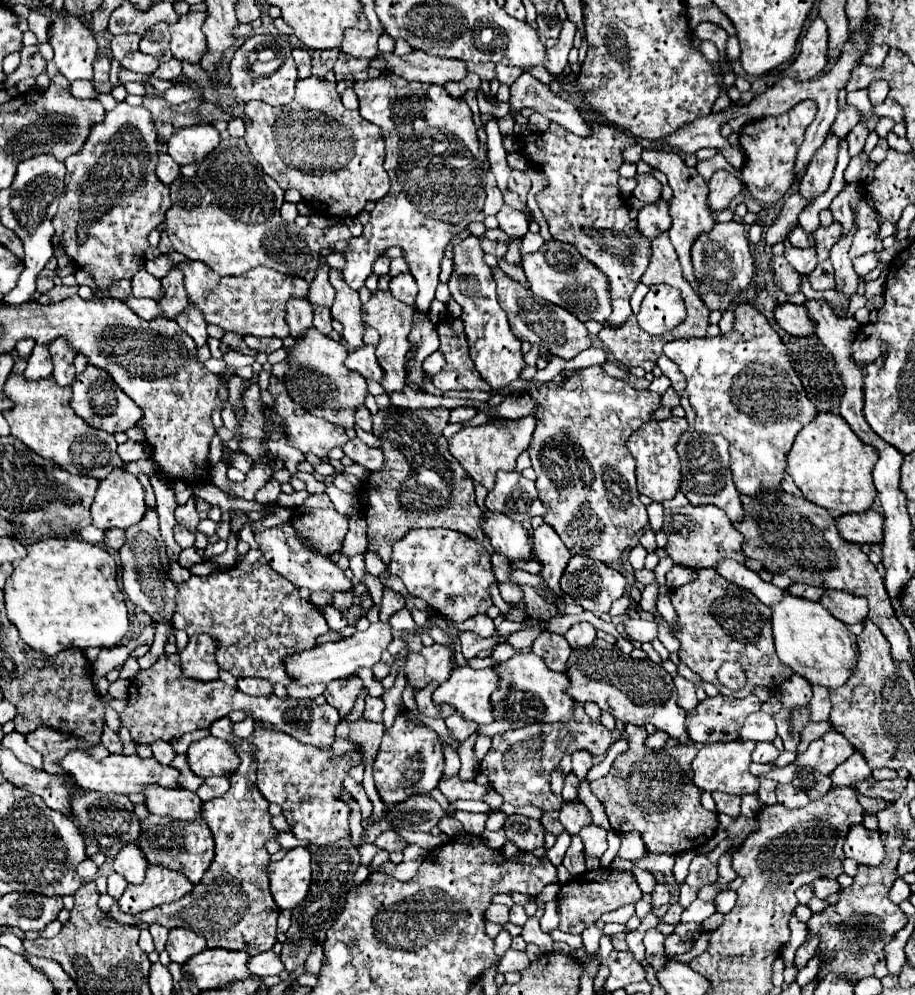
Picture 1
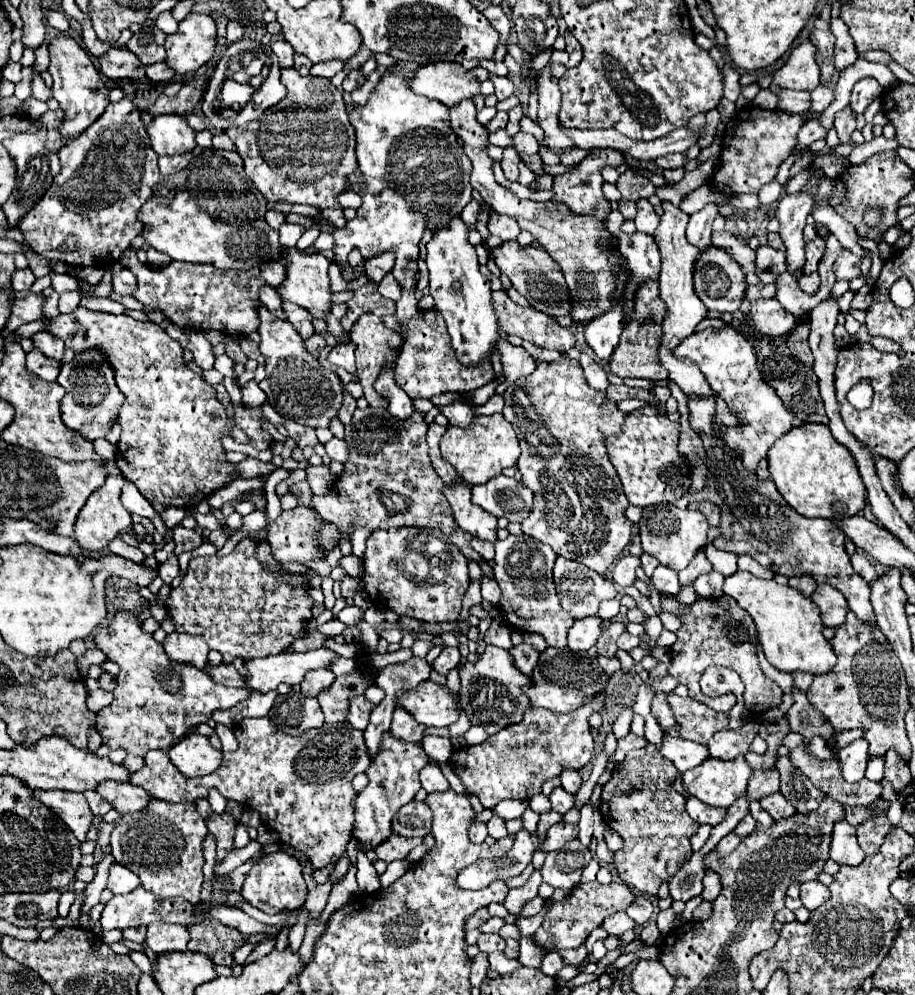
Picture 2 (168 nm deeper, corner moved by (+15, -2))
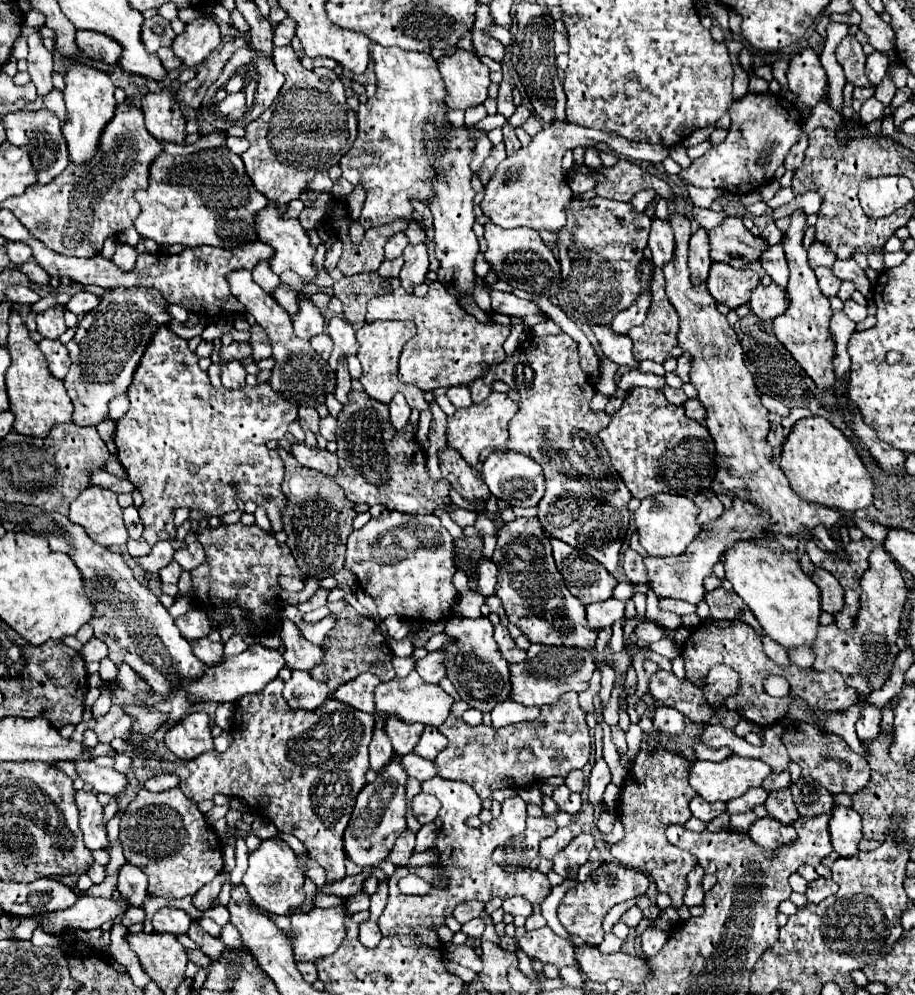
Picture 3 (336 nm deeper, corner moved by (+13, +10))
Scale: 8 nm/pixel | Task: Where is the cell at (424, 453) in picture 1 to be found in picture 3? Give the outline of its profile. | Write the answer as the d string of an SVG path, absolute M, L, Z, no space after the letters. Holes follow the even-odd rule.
M351 390L349 404L337 414L337 456L339 472L335 480L351 502L365 502L369 506L383 504L389 510L405 514L429 514L435 508L443 508L461 528L471 526L477 518L475 512L445 506L445 500L449 500L449 482L429 478L425 452L415 442L415 430L407 426L395 432L389 424L387 406L369 398L365 392Z

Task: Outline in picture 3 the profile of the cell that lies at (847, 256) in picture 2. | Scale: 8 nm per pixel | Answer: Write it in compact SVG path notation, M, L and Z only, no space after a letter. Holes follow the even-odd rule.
M849 258L849 260L837 260L831 270L833 270L833 274L835 274L839 280L849 280L849 282L853 282L855 288L857 288L865 298L871 296L873 284L871 284L871 280L867 278L867 274L859 268L859 264L857 264L853 258Z

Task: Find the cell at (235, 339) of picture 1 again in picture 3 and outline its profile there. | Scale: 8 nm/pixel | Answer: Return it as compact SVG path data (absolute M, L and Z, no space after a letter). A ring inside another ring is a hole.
M233 342L229 346L223 346L219 350L219 356L223 358L223 362L229 362L229 360L245 360L245 358L251 358L253 350L247 342Z

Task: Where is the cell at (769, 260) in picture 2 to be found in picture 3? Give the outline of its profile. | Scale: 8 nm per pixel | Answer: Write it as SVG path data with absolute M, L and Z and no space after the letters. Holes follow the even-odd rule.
M725 216L719 226L707 230L707 236L711 260L725 262L733 268L749 268L749 264L759 262L761 252L767 248L763 238L753 238L739 216Z

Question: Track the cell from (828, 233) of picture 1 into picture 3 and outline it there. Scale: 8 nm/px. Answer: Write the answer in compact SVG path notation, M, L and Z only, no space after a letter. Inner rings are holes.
M813 242L811 248L809 248L809 266L811 268L817 268L817 266L827 266L831 268L833 262L835 262L835 254L821 242Z

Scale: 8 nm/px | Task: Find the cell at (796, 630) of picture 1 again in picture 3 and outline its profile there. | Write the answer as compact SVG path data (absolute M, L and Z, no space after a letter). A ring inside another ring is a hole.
M769 534L769 538L761 542L741 540L723 554L727 580L733 584L733 590L751 608L763 630L785 648L811 646L815 642L819 628L821 614L819 588L801 570L797 556L797 544L803 538L807 538L807 534L799 536Z

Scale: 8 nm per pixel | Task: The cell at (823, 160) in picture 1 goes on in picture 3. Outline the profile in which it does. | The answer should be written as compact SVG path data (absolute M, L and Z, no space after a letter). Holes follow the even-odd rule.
M797 210L791 216L791 226L787 230L787 236L781 242L791 270L791 278L787 284L789 308L783 316L773 320L773 332L821 390L833 390L835 372L831 366L831 358L835 356L835 342L831 342L831 334L829 334L829 322L833 310L829 306L829 298L823 296L819 290L815 272L809 268L807 250L803 248L803 232L805 232L805 214Z

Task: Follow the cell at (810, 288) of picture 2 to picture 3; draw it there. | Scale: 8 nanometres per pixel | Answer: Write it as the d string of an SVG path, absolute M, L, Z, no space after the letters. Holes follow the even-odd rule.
M817 268L815 274L817 274L817 280L819 280L819 288L821 288L821 292L823 292L827 298L837 296L839 286L841 286L839 278L835 278L835 276L831 274L829 268Z

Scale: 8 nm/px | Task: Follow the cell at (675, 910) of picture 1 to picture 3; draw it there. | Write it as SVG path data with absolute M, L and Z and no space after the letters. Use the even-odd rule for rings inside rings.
M647 928L643 932L641 940L643 940L643 952L647 954L647 958L651 958L663 948L663 944L667 942L667 934L663 930L649 930Z

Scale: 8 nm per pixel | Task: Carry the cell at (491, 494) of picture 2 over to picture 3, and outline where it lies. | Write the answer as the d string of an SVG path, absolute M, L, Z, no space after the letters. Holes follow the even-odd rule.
M505 450L505 452L491 452L489 458L483 464L483 480L489 486L491 494L495 494L499 500L509 502L511 506L537 506L539 500L543 498L545 492L545 478L543 478L543 468L533 460L523 454Z

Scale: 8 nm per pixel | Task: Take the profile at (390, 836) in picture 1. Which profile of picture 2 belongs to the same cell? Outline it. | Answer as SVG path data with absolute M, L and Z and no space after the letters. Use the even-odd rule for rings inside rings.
M391 834L391 836L387 838L387 842L381 842L381 846L377 846L375 854L377 854L377 858L381 858L381 860L385 860L385 862L403 860L403 858L407 856L407 852L409 852L413 846L421 844L421 842L423 842L421 838L403 838L403 836Z

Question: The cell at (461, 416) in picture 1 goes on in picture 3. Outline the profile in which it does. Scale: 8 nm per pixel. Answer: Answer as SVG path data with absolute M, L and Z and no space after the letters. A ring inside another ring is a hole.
M453 386L453 388L447 388L447 398L453 402L455 408L467 408L467 406L473 404L467 386Z

